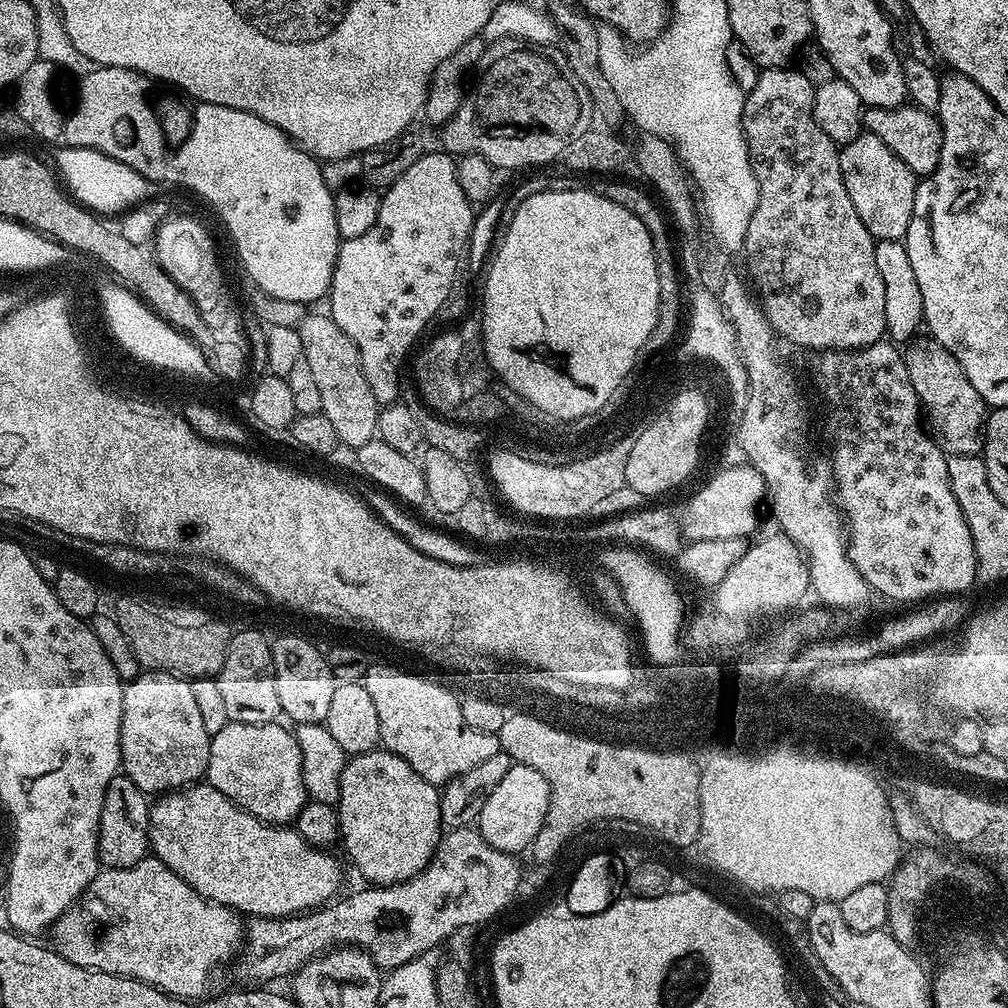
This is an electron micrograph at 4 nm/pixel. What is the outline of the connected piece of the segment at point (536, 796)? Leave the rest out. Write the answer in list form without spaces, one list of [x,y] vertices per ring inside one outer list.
[[[513,763],[512,768],[498,782],[498,787],[486,798],[482,814],[478,821],[480,836],[490,846],[503,852],[520,854],[520,851],[531,849],[536,835],[542,830],[544,819],[550,806],[550,786],[534,766]]]

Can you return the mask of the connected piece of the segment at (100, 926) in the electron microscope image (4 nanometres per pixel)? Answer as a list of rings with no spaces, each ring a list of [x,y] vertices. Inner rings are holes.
[[[152,854],[129,868],[101,870],[89,884],[87,895],[96,899],[97,906],[108,917],[105,920],[87,920],[79,912],[79,907],[69,908],[50,929],[50,944],[54,951],[66,958],[66,962],[74,962],[74,966],[141,980],[180,1000],[199,1002],[205,999],[213,991],[212,976],[218,975],[220,967],[230,963],[232,955],[241,951],[246,936],[245,921],[233,909],[205,900],[185,880],[178,878],[170,866]]]

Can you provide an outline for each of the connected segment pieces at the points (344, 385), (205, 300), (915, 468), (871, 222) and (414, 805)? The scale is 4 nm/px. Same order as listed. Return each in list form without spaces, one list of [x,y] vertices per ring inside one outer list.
[[[328,314],[306,315],[298,331],[302,338],[304,361],[306,366],[310,366],[310,374],[314,374],[314,382],[322,393],[320,412],[330,418],[330,426],[334,426],[337,441],[343,447],[345,444],[349,450],[361,448],[377,435],[378,405],[374,394],[370,394],[370,382],[366,382],[366,374],[362,374],[358,346],[346,338],[346,334]]]
[[[173,215],[160,225],[154,237],[154,255],[157,262],[186,290],[186,294],[198,306],[198,314],[202,314],[202,322],[210,326],[210,333],[220,343],[228,343],[232,347],[244,348],[246,344],[245,317],[240,316],[232,296],[228,293],[228,284],[224,281],[224,272],[220,269],[220,260],[216,257],[216,248],[208,237],[208,232],[196,220],[188,216]]]
[[[881,342],[865,348],[851,350],[824,350],[817,356],[820,357],[817,358],[816,365],[812,368],[812,380],[816,383],[816,388],[820,391],[825,406],[832,411],[830,463],[834,492],[838,497],[843,519],[846,521],[848,557],[852,559],[852,564],[862,574],[873,593],[880,595],[881,592],[882,595],[889,596],[892,600],[905,600],[908,606],[915,605],[917,602],[930,601],[935,597],[949,597],[966,593],[964,591],[972,583],[977,583],[978,580],[976,555],[974,554],[974,542],[970,534],[970,526],[966,526],[962,506],[958,506],[958,498],[954,498],[954,490],[948,477],[948,456],[939,448],[922,423],[920,400],[914,394],[914,386],[911,385],[910,374],[907,372],[907,362],[903,358],[901,349],[895,343]]]
[[[864,130],[840,148],[840,169],[842,182],[846,182],[846,194],[850,194],[850,202],[854,202],[854,210],[858,210],[858,218],[862,218],[866,230],[870,230],[877,240],[903,241],[914,214],[914,194],[918,183],[918,177],[912,173],[910,166],[906,166],[906,162],[902,162],[902,158],[898,158],[898,154],[894,154],[886,142],[882,142],[882,138]]]
[[[387,750],[353,756],[342,770],[340,840],[352,864],[372,886],[400,884],[416,876],[440,845],[440,792],[410,762]]]

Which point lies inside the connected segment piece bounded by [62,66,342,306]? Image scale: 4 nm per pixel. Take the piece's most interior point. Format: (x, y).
(269, 191)

